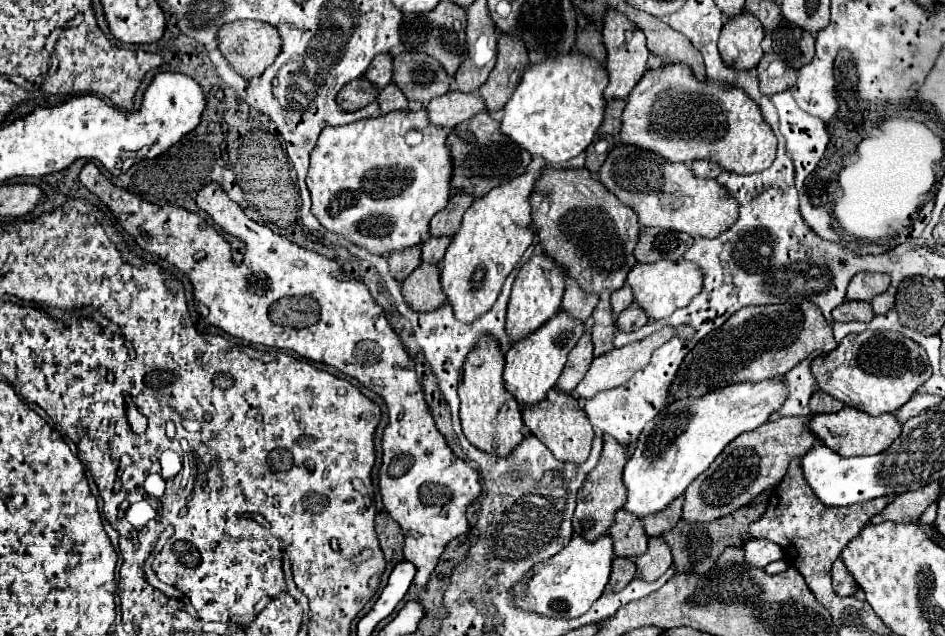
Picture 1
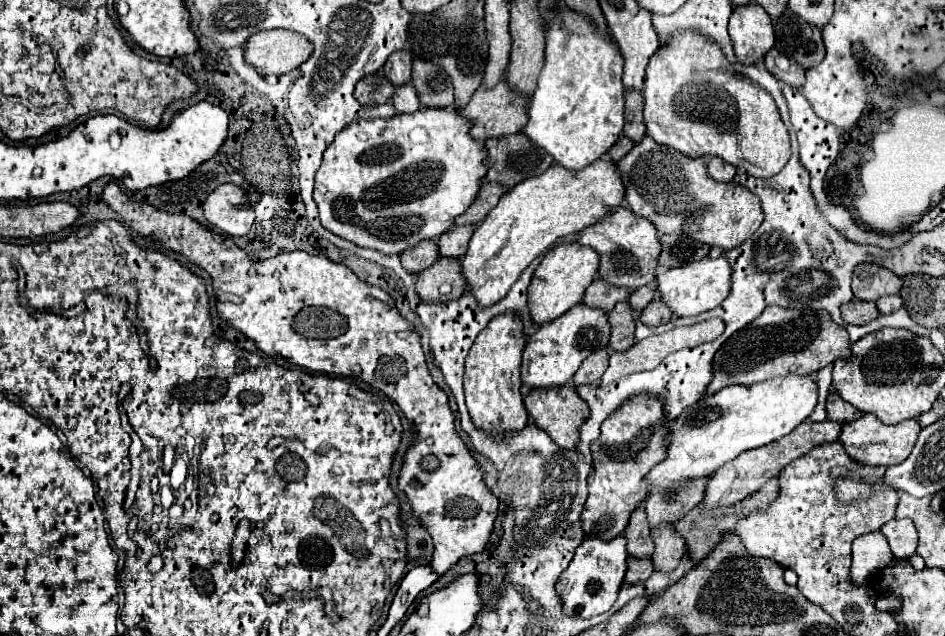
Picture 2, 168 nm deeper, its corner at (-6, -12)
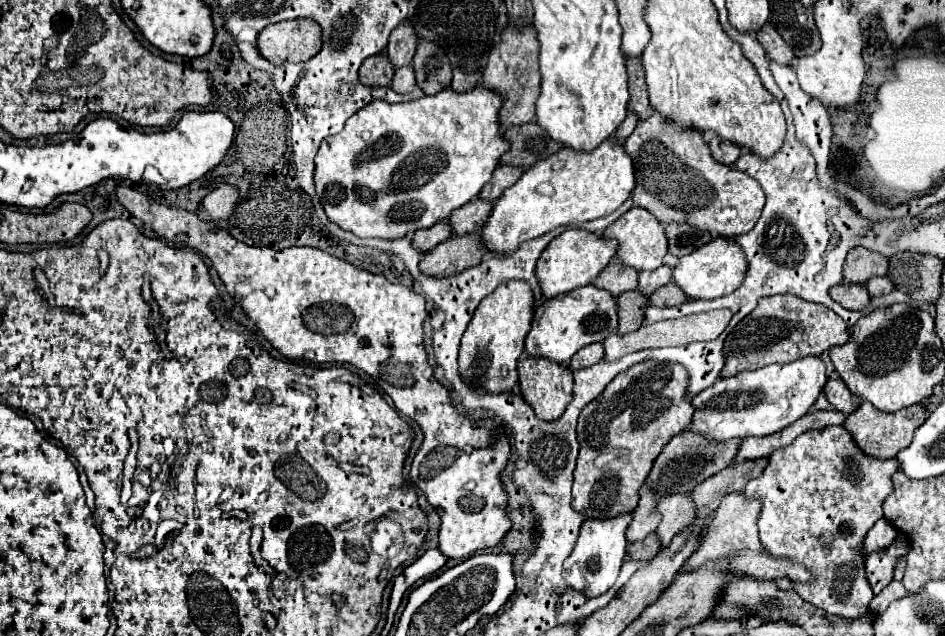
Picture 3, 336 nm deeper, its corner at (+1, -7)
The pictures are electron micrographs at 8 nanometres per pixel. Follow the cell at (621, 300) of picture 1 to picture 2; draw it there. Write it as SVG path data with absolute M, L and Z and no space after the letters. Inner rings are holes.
M647 284L647 286L641 286L635 292L631 292L629 304L633 310L643 310L653 300L653 296L655 296L655 286Z

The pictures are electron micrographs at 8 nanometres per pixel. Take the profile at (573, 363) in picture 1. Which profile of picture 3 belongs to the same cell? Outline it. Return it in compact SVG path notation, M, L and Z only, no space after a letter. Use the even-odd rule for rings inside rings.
M592 343L584 349L580 349L580 353L576 353L576 357L572 357L570 361L570 369L576 371L576 369L584 369L584 367L592 367L596 365L598 361L602 361L604 357L604 349L600 343Z

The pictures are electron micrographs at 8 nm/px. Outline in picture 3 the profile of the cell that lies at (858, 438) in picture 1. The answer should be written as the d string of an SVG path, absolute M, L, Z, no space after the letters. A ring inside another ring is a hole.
M862 401L862 405L846 417L844 427L848 429L848 433L852 435L856 445L866 455L872 455L876 459L890 459L890 457L896 457L898 451L902 451L910 445L914 429L918 425L922 425L924 419L926 419L926 409L922 405L910 405L908 409L900 409L900 411L888 415L888 413L880 413L878 409L874 409L872 403Z

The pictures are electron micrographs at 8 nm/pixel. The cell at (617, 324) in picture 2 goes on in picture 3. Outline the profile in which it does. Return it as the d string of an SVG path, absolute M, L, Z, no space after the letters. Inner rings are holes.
M626 291L616 297L618 301L618 335L626 335L636 331L644 321L644 309L648 305L648 297L638 291Z

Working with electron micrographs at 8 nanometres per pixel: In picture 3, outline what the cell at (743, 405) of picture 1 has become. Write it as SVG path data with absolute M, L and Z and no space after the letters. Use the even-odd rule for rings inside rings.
M804 357L800 361L788 365L768 365L756 371L746 371L728 379L718 379L712 387L704 389L696 397L692 397L694 417L690 423L690 431L704 435L708 441L730 441L730 439L746 439L746 437L766 437L778 433L780 429L792 425L800 417L804 417L814 401L818 399L822 387L826 383L826 369L820 357Z

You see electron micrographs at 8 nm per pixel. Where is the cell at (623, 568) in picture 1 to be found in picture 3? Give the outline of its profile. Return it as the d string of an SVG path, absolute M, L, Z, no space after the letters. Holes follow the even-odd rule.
M650 533L646 539L632 543L628 547L628 557L632 561L650 561L658 555L658 551L660 551L660 543L656 541L656 533Z

